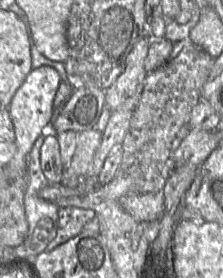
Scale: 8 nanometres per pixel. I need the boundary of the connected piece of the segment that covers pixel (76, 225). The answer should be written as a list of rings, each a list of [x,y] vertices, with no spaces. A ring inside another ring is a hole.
[[[76,207],[60,208],[57,234],[48,244],[45,252],[51,252],[69,239],[80,234],[84,225],[95,216],[96,212],[91,209]]]

